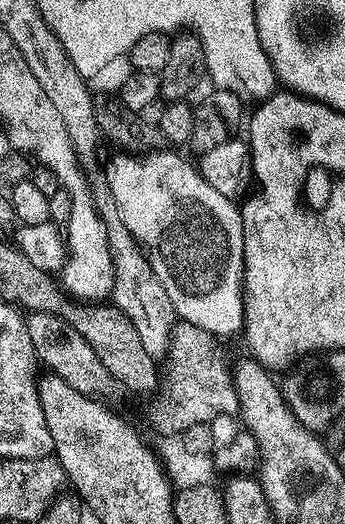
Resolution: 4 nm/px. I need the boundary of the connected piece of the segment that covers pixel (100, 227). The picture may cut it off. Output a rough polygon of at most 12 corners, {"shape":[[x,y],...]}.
{"shape":[[66,193],[66,259],[59,282],[87,302],[112,297],[111,232],[85,194]]}

